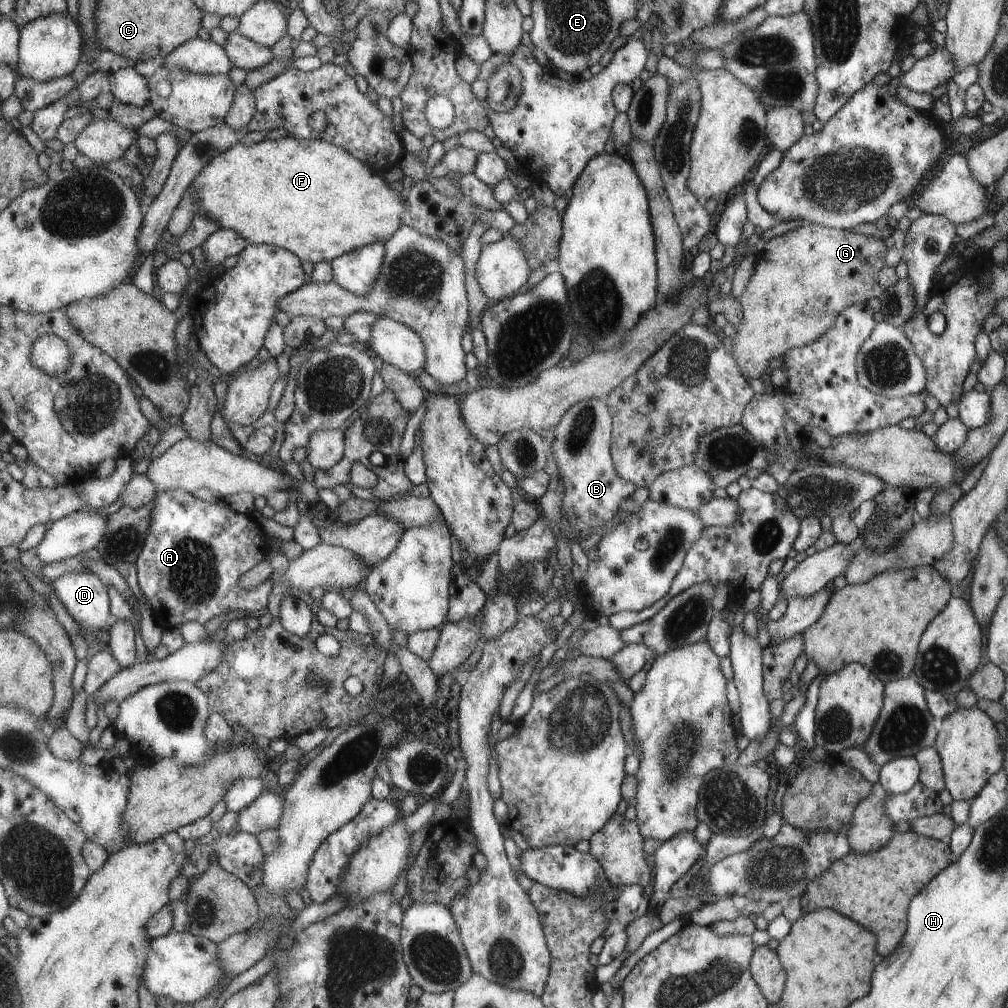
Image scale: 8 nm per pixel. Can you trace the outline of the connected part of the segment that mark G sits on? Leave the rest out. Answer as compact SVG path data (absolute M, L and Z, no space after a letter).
M803 222L796 229L764 242L755 262L755 270L739 298L742 308L741 322L733 339L726 341L727 347L733 351L732 356L741 374L759 378L767 368L769 358L782 356L786 350L816 341L829 330L833 321L849 305L873 297L879 298L881 286L877 282L877 272L883 266L883 256L885 245L881 238L827 228L817 223Z

